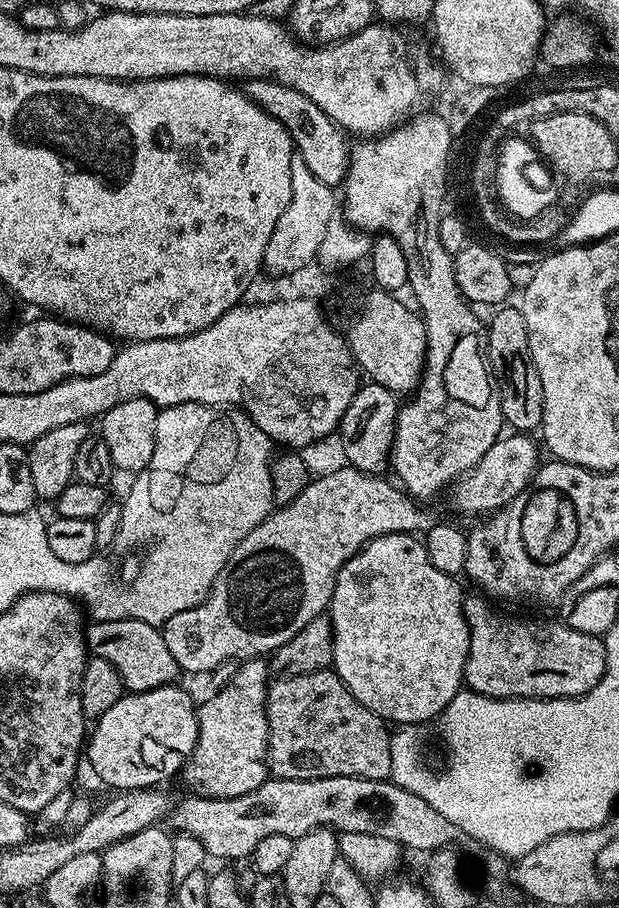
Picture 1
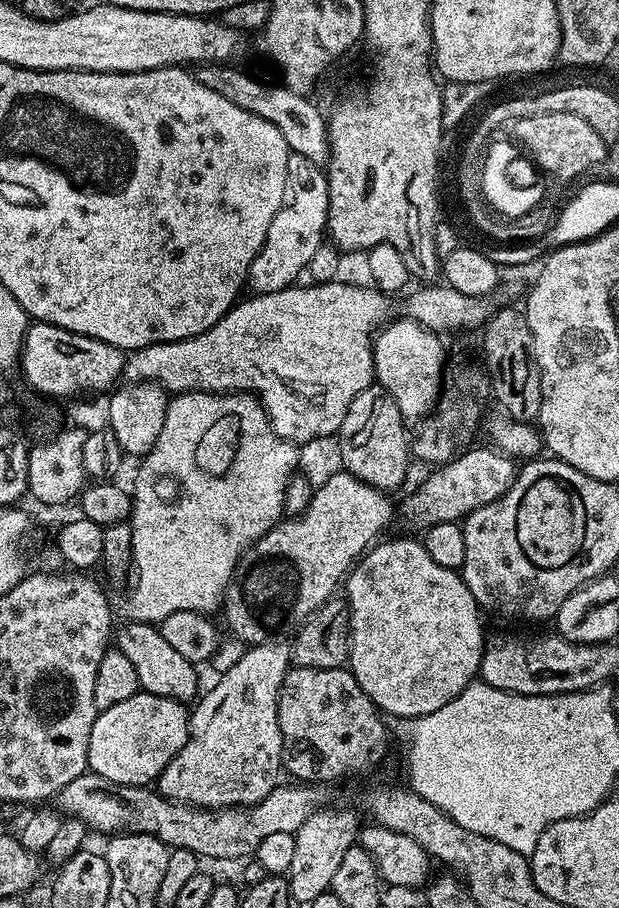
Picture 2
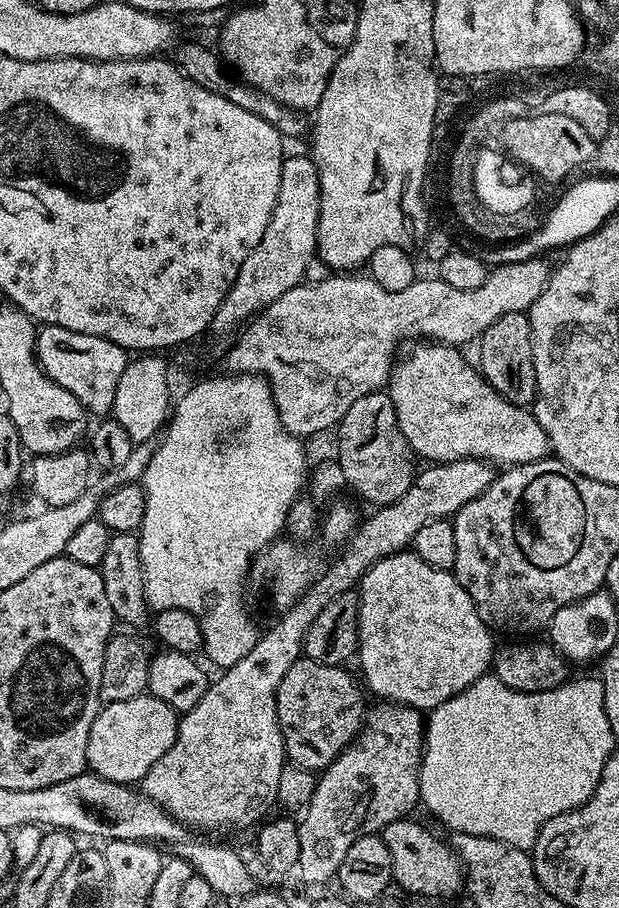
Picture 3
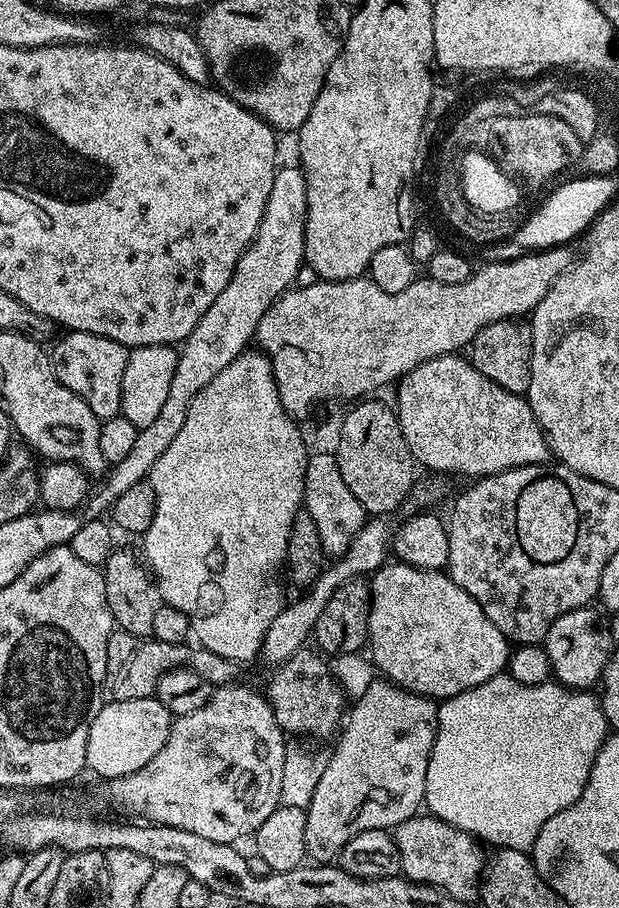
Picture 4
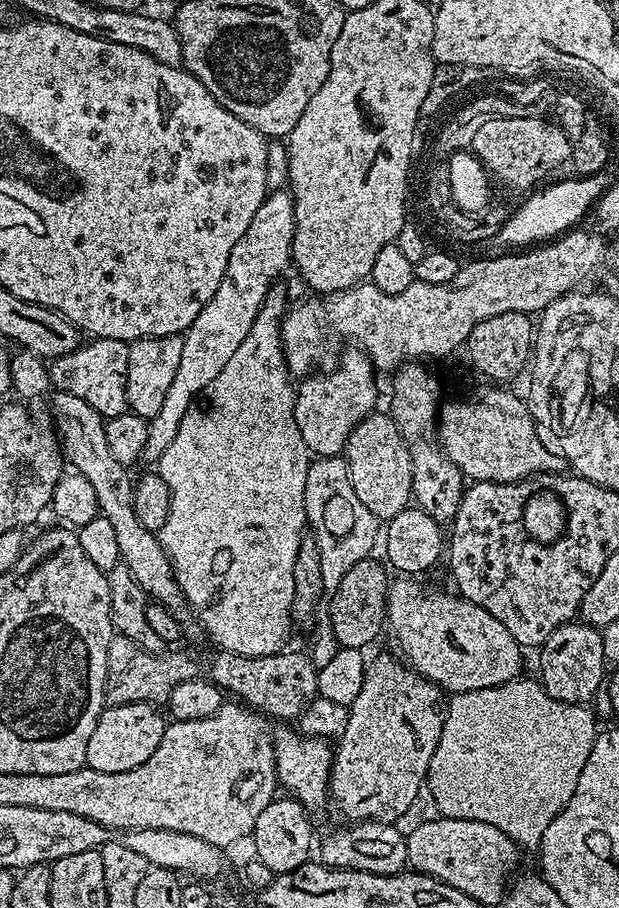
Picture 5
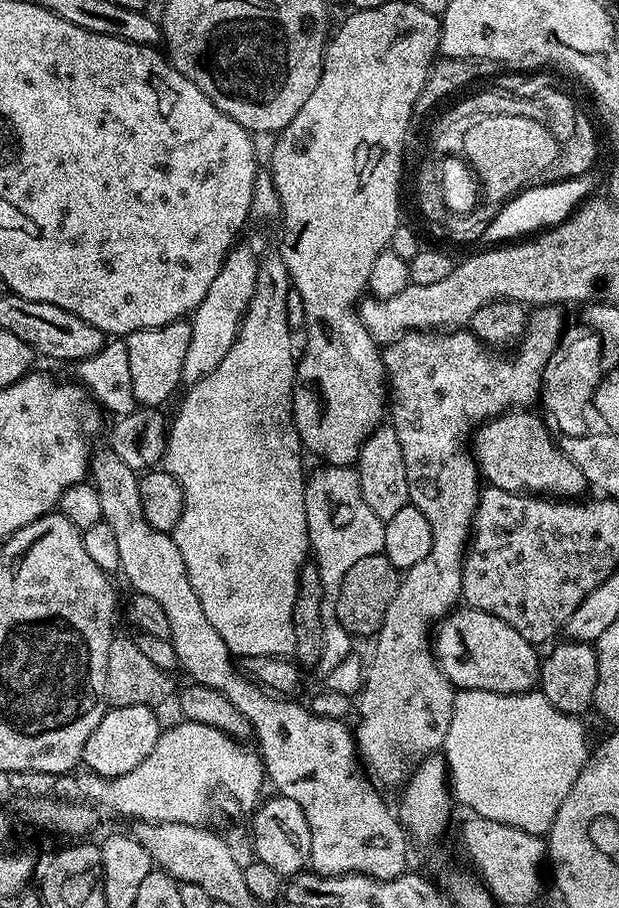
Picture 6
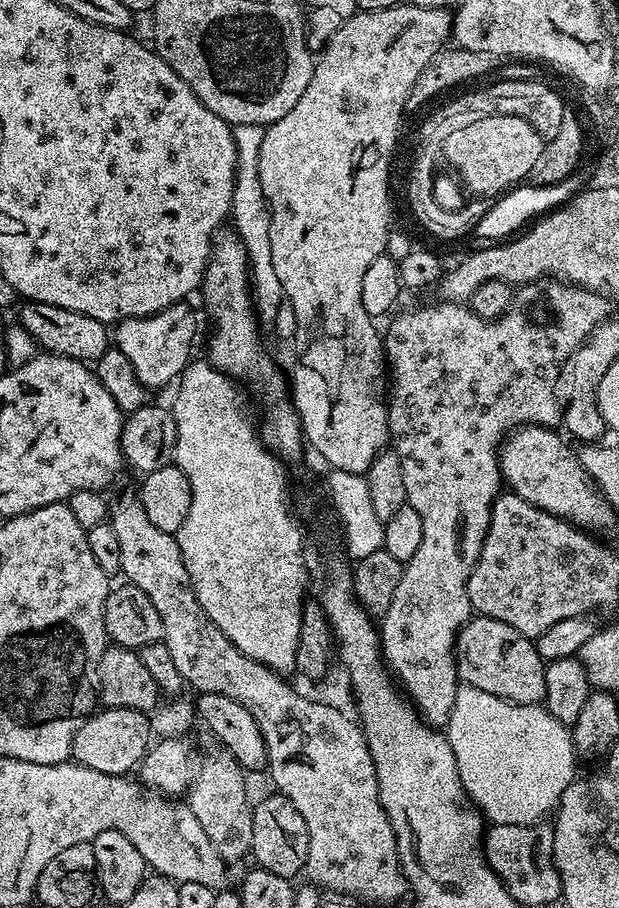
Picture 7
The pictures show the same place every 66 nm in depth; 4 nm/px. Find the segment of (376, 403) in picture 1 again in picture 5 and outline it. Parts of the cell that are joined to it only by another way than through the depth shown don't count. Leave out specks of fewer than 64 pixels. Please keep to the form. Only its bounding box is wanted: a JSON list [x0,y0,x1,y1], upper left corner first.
[344,412,413,522]

